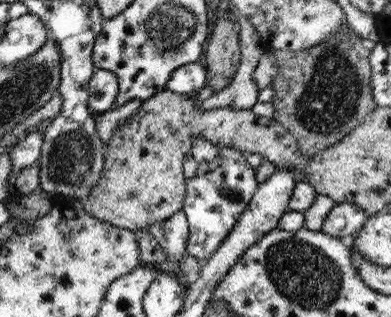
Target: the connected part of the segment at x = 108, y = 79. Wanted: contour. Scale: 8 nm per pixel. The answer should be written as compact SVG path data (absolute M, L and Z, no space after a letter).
M95 70L88 82L88 107L100 115L112 108L118 93L117 77L107 70Z

